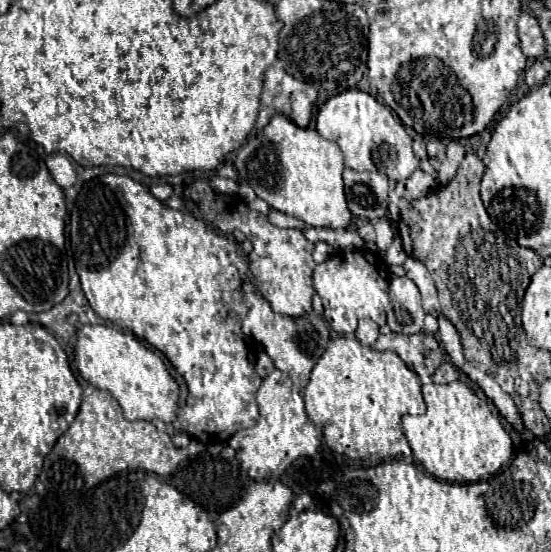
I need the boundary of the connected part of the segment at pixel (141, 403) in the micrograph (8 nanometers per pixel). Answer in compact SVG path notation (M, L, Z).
M80 325L76 331L74 363L82 379L96 389L106 389L122 407L128 421L152 417L172 423L178 409L178 385L170 377L162 359L142 345L134 333L106 327L106 325Z

